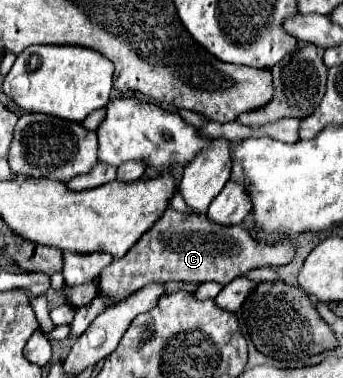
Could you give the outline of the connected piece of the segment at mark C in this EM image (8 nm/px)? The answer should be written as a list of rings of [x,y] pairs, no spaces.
[[[166,210],[164,216],[152,226],[122,258],[114,258],[108,268],[100,274],[100,292],[116,300],[124,300],[134,290],[150,282],[218,282],[228,284],[234,278],[260,266],[282,266],[294,256],[294,242],[282,240],[278,244],[258,244],[250,238],[248,230],[238,226],[220,226],[210,222],[206,216],[182,214]]]

